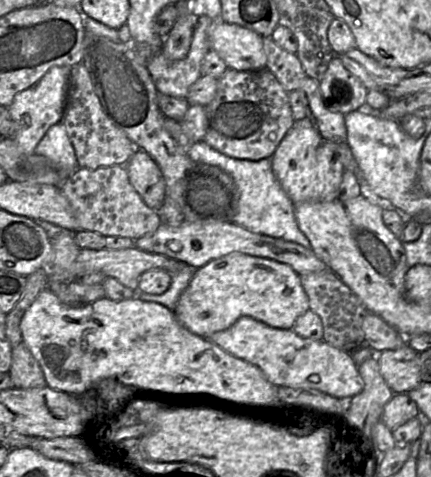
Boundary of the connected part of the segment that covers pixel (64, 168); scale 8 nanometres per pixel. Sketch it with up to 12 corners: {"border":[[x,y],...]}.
{"border":[[62,123],[47,130],[35,153],[65,179],[79,167]]}

